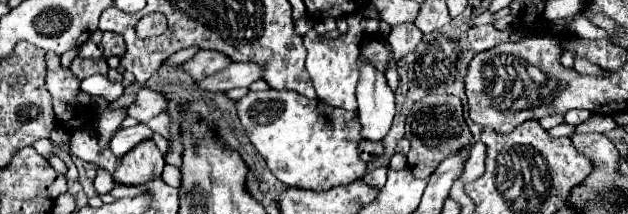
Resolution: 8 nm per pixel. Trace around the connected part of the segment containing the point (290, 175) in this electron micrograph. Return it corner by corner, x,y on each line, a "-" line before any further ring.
266,90
266,92
248,92
244,98
236,104
238,118
242,122
242,128
254,148
260,152
260,156
266,160
266,166
270,172
286,186
324,192
336,186
352,184
360,180
366,174
366,162
358,158
358,114
356,112
344,112
332,106
326,106
318,100
302,98
294,92
278,92
278,90

